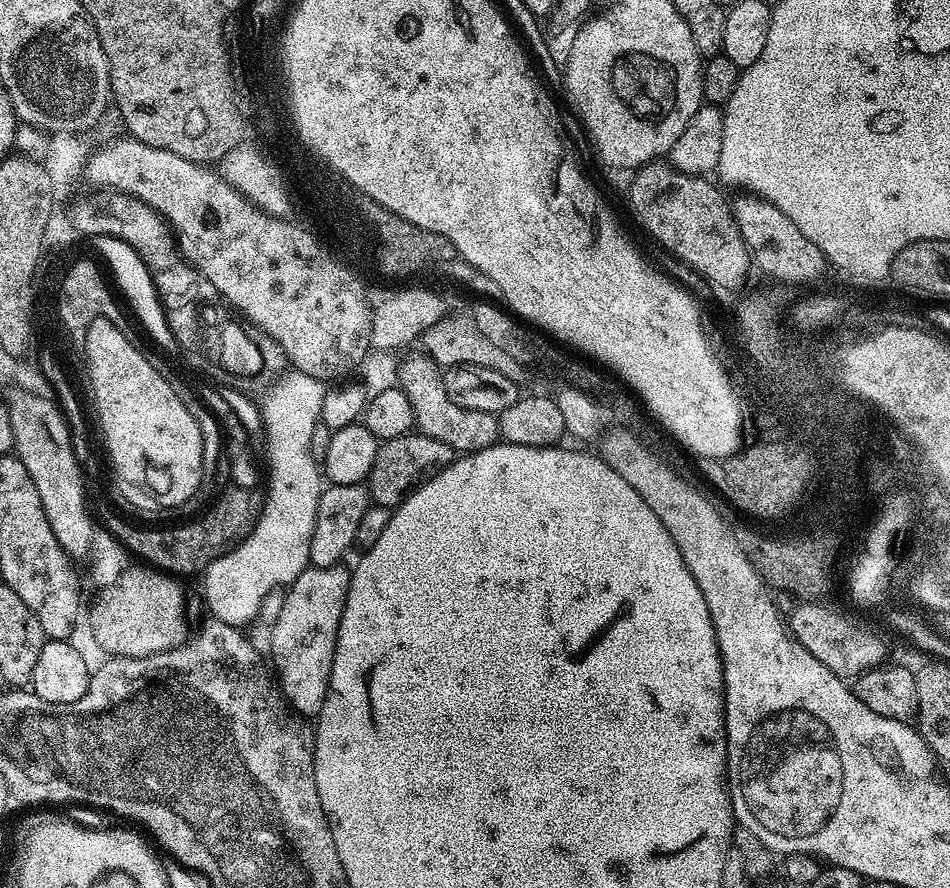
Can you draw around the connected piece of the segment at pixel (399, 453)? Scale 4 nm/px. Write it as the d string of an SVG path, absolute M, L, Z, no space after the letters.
M419 430L383 441L366 481L371 503L395 510L409 494L422 487L427 480L434 478L442 470L446 470L446 466L450 466L453 459L453 450L450 446L446 446L446 442L438 442L438 438L430 438Z

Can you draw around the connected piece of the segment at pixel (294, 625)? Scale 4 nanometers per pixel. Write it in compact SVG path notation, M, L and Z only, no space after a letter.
M344 566L305 568L283 593L285 596L280 604L280 613L272 624L270 660L280 690L289 704L305 718L319 717L326 702L334 666L338 626L342 622L342 610L346 606L351 577L351 571L347 567L344 569Z

